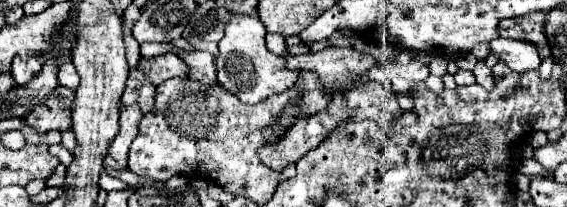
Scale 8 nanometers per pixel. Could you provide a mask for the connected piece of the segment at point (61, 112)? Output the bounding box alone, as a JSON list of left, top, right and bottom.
[24,90,72,134]

